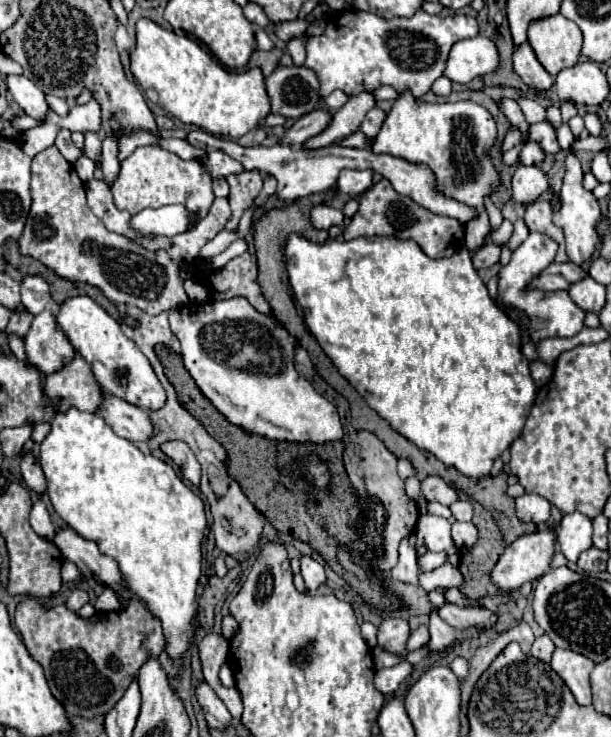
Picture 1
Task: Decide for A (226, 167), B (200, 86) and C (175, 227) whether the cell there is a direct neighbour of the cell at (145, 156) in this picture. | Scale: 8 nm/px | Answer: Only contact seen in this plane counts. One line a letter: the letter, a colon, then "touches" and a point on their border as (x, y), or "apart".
A: touches (207, 170)
B: apart
C: touches (164, 205)

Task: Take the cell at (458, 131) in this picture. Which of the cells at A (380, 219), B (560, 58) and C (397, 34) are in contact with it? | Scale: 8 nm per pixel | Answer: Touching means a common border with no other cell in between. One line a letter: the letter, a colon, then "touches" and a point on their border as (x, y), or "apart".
A: touches (465, 234)
B: apart
C: touches (411, 94)

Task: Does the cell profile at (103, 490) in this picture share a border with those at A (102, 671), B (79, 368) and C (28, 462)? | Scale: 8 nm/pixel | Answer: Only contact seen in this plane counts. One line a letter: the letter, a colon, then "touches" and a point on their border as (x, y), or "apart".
A: touches (157, 619)
B: touches (76, 408)
C: touches (43, 473)

